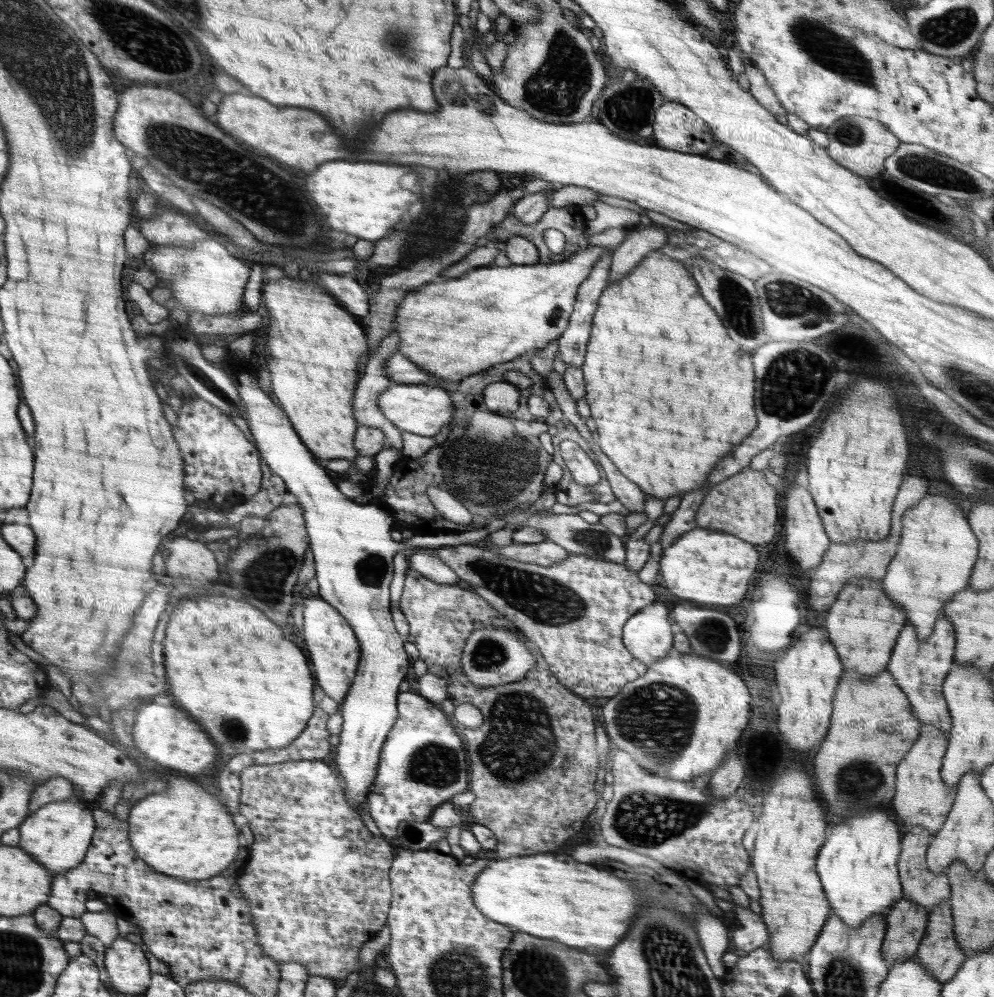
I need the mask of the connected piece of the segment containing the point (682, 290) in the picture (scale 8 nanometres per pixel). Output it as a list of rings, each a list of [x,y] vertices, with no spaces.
[[[657,250],[644,257],[637,268],[632,269],[618,284],[605,288],[600,297],[600,306],[594,314],[592,324],[592,336],[587,344],[581,369],[585,380],[585,399],[591,410],[591,417],[596,423],[596,432],[600,434],[599,442],[602,452],[614,463],[614,466],[630,482],[637,484],[645,496],[666,501],[677,494],[682,497],[690,490],[702,488],[712,468],[720,462],[722,456],[726,456],[734,446],[742,444],[742,440],[756,428],[756,412],[754,412],[754,370],[750,362],[750,354],[738,348],[722,326],[720,318],[712,312],[712,308],[702,300],[696,280],[686,272],[686,268],[680,262],[670,258]]]

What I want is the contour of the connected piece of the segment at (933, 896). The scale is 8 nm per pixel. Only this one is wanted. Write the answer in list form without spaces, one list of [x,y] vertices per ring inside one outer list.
[[[916,824],[910,830],[904,831],[903,839],[901,840],[901,853],[897,860],[904,899],[911,900],[923,906],[928,913],[941,902],[949,900],[951,896],[951,888],[946,870],[940,874],[932,874],[927,867],[926,855],[931,839],[932,834],[929,834],[929,832],[923,826],[919,826],[919,824]]]

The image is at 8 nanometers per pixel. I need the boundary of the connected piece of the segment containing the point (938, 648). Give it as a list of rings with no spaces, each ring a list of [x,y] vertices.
[[[942,616],[934,624],[934,632],[926,640],[926,644],[918,644],[916,630],[914,630],[914,626],[910,626],[910,623],[900,634],[902,636],[898,638],[898,644],[894,646],[894,652],[892,652],[892,658],[888,664],[888,673],[894,677],[898,689],[907,696],[909,705],[914,710],[913,715],[921,722],[921,725],[937,726],[942,732],[945,732],[943,735],[949,738],[951,735],[949,730],[953,724],[943,697],[943,684],[953,668],[956,644],[954,626],[946,620],[946,617]]]

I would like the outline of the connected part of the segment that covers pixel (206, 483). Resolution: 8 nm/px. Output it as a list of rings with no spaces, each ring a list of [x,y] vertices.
[[[199,397],[182,403],[173,432],[185,458],[185,487],[194,492],[193,504],[226,511],[250,500],[260,490],[263,479],[259,450],[220,408]]]

